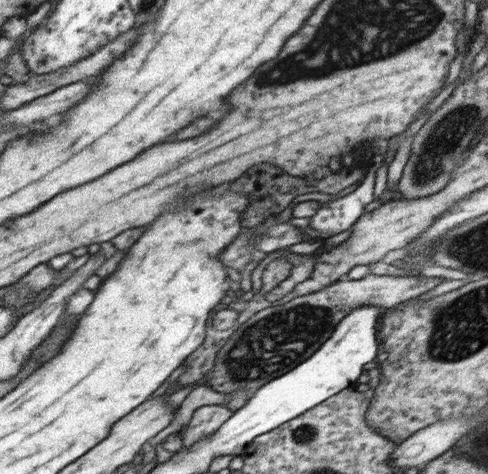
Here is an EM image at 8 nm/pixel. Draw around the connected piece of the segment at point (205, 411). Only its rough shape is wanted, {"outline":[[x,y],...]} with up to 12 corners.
{"outline":[[225,405],[196,408],[179,431],[182,446],[213,435],[234,411]]}

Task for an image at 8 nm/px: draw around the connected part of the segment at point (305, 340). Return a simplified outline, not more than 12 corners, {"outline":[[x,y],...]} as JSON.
{"outline":[[365,275],[252,314],[206,381],[256,391],[307,360],[352,308],[441,277]]}

